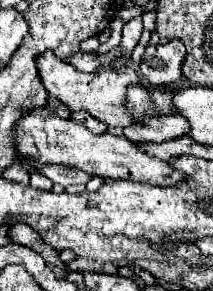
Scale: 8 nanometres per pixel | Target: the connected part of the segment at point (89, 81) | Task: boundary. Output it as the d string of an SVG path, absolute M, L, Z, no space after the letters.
M46 51L38 57L36 67L38 67L38 77L40 77L44 89L48 91L48 95L56 97L72 113L74 111L88 111L92 117L104 121L106 125L114 125L114 127L126 127L136 121L134 111L126 105L126 87L134 81L140 81L138 73L132 67L128 67L128 71L102 67L96 73L82 73L82 71L74 69L70 63L60 61L50 51Z

